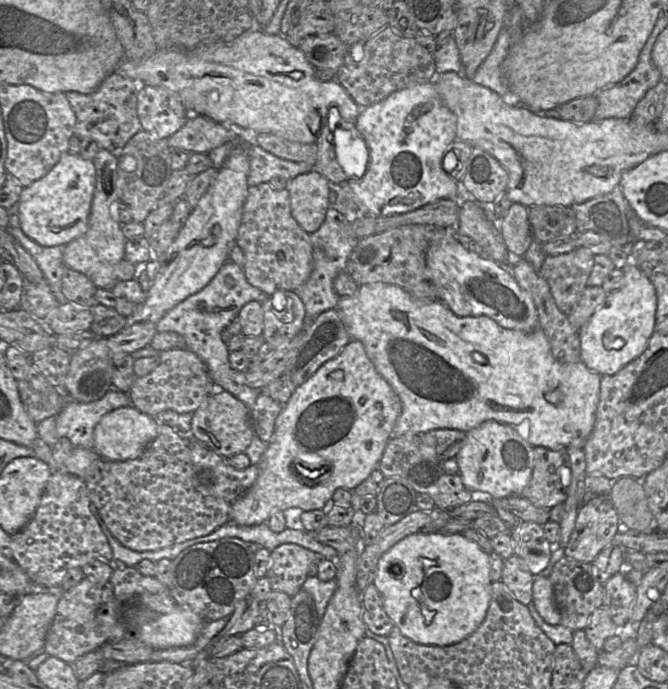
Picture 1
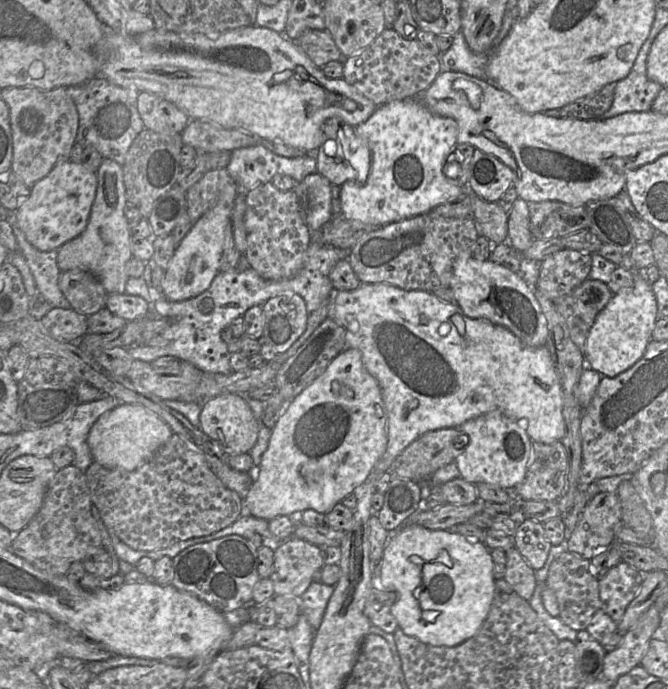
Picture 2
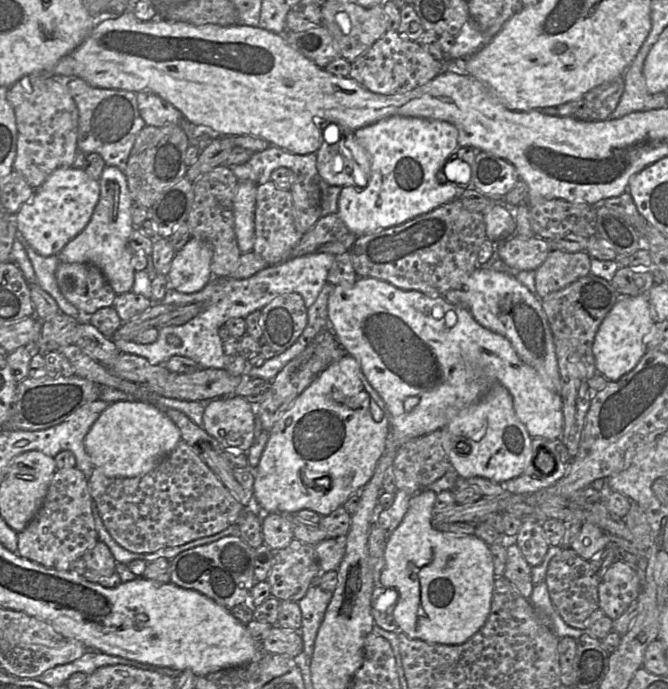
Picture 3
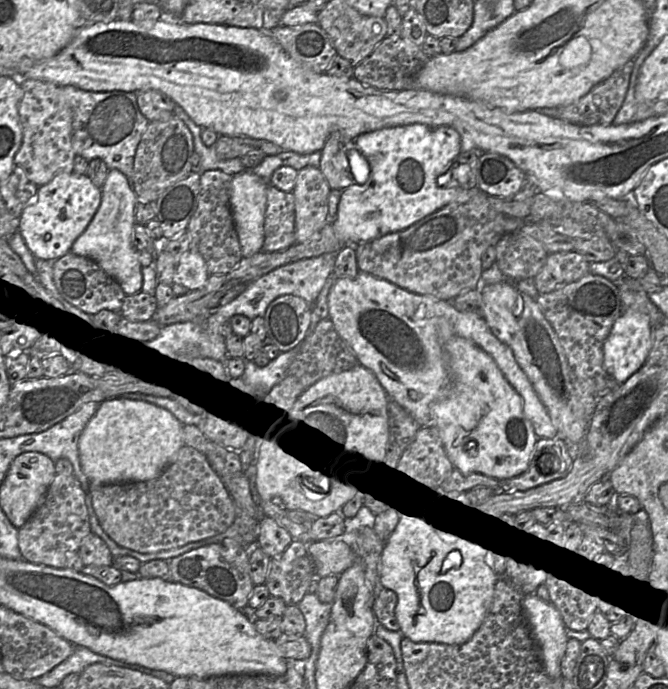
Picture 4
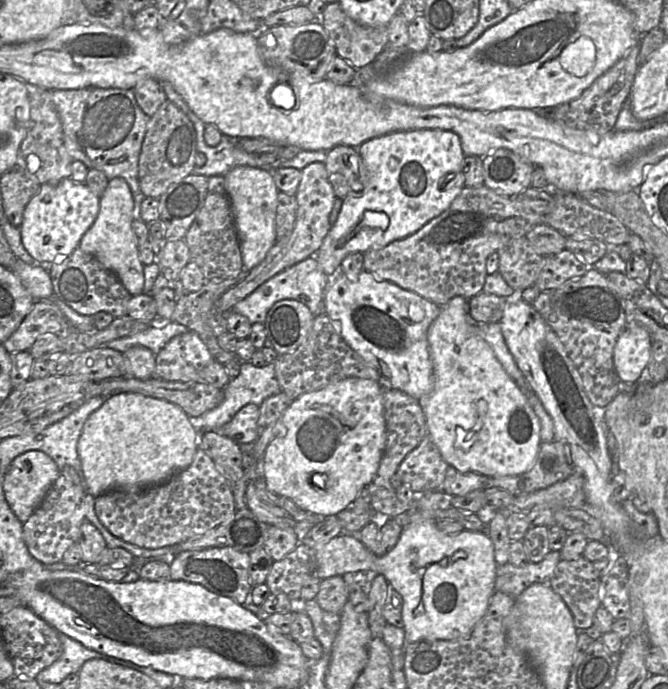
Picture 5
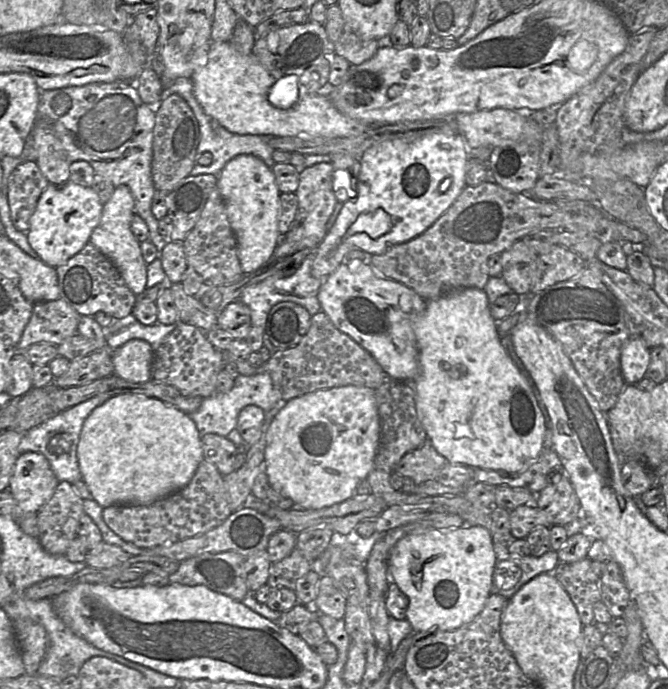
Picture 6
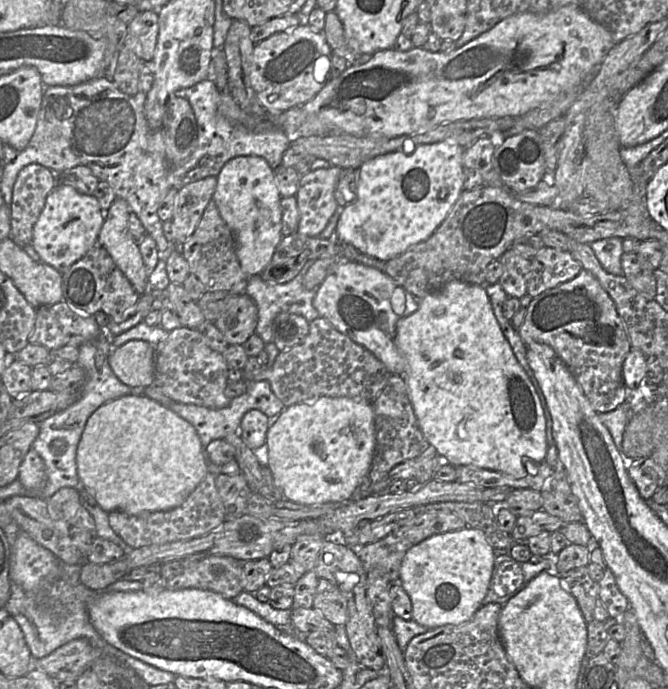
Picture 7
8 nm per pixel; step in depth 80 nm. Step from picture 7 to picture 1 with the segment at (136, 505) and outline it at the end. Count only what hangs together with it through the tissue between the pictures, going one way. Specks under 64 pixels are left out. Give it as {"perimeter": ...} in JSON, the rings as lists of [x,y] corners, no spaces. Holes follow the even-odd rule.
{"perimeter":[[[129,405],[105,414],[94,428],[93,450],[103,459],[127,461],[139,458],[156,438],[157,421]]]}

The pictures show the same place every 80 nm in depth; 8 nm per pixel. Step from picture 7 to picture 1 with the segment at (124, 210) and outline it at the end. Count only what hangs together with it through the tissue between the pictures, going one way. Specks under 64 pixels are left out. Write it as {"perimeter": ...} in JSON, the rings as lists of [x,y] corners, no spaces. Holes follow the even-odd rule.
{"perimeter":[[[104,148],[96,153],[93,163],[96,169],[96,186],[90,209],[87,231],[64,245],[63,262],[65,267],[86,275],[97,288],[112,290],[117,279],[114,276],[115,265],[124,259],[127,238],[121,230],[121,223],[114,220],[110,207],[118,201],[117,164],[118,159]]]}

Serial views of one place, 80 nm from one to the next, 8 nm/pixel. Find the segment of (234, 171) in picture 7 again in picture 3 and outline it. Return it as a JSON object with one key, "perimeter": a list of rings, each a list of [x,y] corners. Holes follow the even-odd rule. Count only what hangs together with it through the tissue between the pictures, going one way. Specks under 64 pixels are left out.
{"perimeter":[[[250,180],[238,181],[234,198],[234,229],[239,250],[251,252],[255,243],[255,207],[257,185]]]}

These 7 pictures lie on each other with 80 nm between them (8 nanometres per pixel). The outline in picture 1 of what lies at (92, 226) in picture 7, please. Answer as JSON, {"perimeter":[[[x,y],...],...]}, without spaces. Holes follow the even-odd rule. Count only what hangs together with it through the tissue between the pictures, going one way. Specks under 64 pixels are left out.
{"perimeter":[[[69,151],[63,153],[51,170],[24,187],[18,200],[19,222],[23,233],[42,246],[66,245],[83,235],[96,186],[96,169],[92,160]]]}

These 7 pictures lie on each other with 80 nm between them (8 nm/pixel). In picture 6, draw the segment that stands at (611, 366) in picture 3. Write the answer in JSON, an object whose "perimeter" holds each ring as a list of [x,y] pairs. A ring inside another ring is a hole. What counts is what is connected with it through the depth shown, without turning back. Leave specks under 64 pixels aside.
{"perimeter":[[[629,337],[623,344],[620,354],[621,372],[626,384],[638,384],[647,371],[650,348],[638,337]]]}

